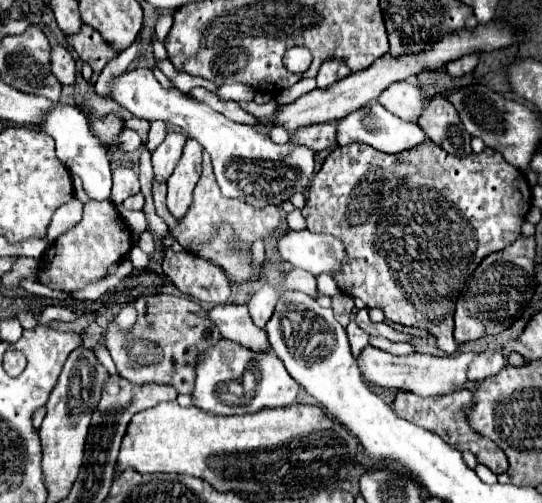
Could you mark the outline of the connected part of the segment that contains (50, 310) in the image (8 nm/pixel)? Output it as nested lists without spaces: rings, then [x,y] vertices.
[[[46,306],[40,314],[40,322],[46,320],[62,320],[62,322],[74,322],[78,316],[74,310],[66,308],[66,306]]]

